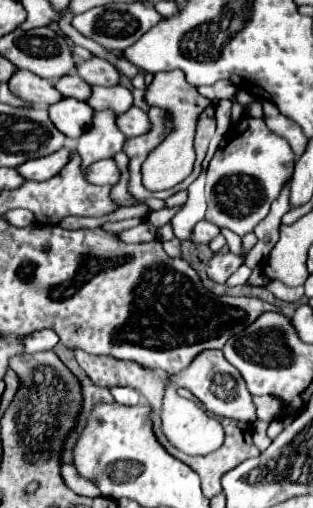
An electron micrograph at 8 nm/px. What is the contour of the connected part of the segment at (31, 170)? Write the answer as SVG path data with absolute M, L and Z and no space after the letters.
M63 147L61 151L41 157L41 159L31 159L29 163L23 163L21 167L17 167L19 175L25 179L33 179L33 181L45 181L51 179L53 175L57 175L61 171L61 167L69 161L69 147Z

